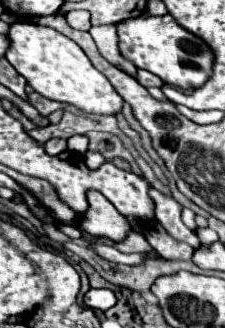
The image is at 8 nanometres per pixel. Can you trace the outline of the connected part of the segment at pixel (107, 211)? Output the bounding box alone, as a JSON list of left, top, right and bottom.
[80,192,130,242]

